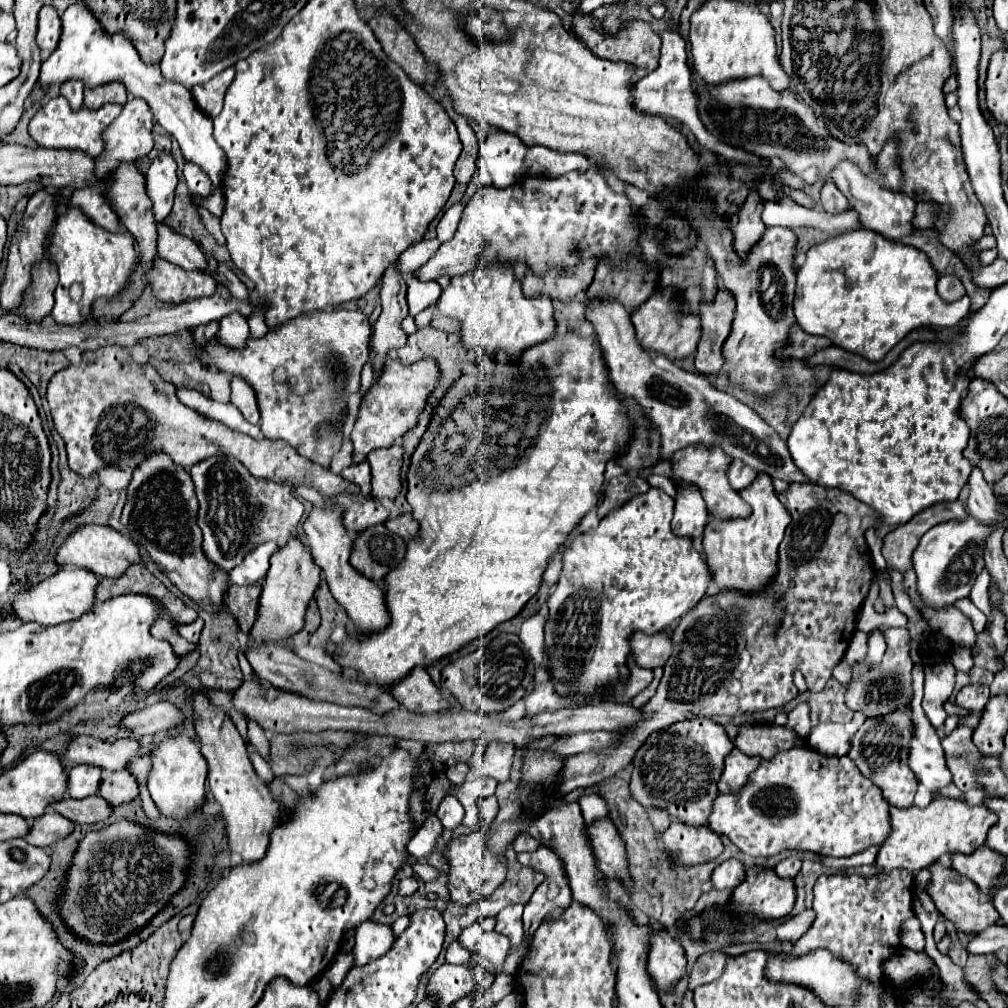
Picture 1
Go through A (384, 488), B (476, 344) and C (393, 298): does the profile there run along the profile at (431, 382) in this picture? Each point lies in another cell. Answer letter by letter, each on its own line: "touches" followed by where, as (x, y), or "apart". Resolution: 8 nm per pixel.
A: touches (378, 448)
B: apart
C: touches (382, 371)

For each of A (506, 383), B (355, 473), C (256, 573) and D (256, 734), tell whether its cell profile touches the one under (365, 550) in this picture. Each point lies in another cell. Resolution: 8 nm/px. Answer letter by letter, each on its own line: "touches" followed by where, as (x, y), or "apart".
A: touches (396, 566)
B: apart
C: apart
D: apart

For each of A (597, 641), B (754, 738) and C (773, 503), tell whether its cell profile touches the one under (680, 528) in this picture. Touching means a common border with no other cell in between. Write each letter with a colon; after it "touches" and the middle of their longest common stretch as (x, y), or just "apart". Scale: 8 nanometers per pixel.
A: touches (672, 527)
B: apart
C: touches (704, 527)

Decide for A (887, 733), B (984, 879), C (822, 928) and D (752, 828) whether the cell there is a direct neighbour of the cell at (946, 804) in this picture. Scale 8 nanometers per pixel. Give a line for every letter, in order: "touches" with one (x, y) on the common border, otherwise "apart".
A: touches (902, 806)
B: touches (967, 853)
C: touches (896, 869)
D: touches (890, 826)

